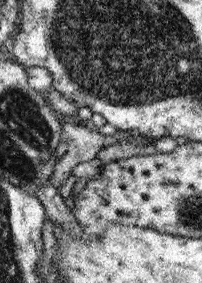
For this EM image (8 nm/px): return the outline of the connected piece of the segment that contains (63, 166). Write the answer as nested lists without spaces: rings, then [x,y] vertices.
[[[83,124],[64,125],[64,135],[61,136],[63,141],[67,141],[69,146],[67,151],[57,160],[57,165],[54,165],[52,179],[50,182],[59,191],[63,182],[72,174],[72,169],[79,163],[91,161],[95,159],[97,153],[102,147],[108,147],[113,144],[120,144],[124,140],[127,143],[137,145],[136,141],[142,142],[146,145],[154,144],[157,141],[155,137],[148,135],[134,135],[130,134],[128,137],[116,137],[116,135],[108,136],[93,132]]]

